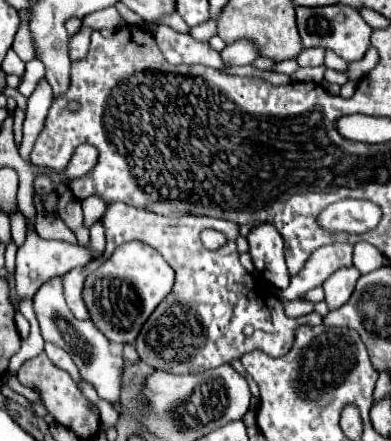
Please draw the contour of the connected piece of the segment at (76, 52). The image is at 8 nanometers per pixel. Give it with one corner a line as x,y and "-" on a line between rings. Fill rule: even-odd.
82,26
78,34
72,36
70,40
70,58
72,60
82,60
88,52
88,44
90,44
90,34
94,32
94,28
90,26

